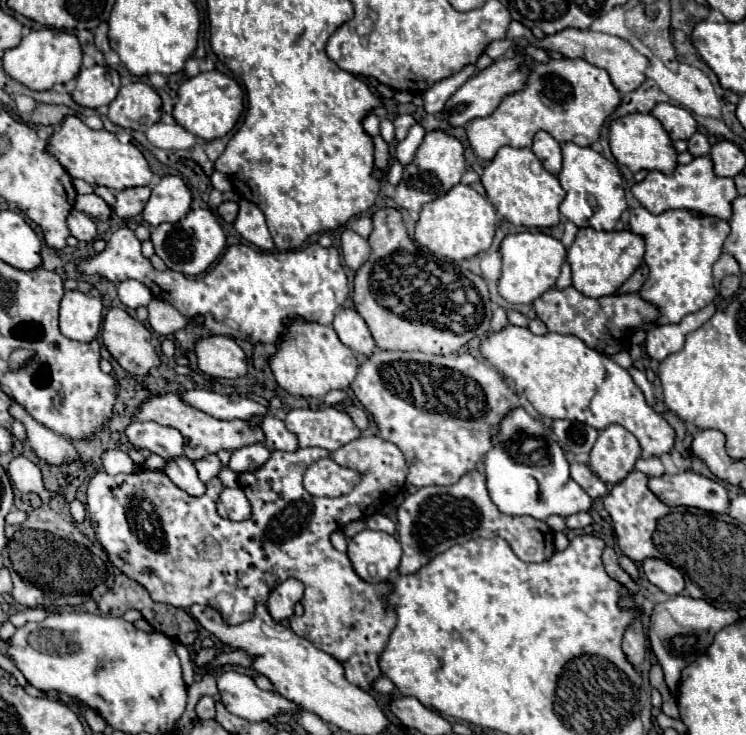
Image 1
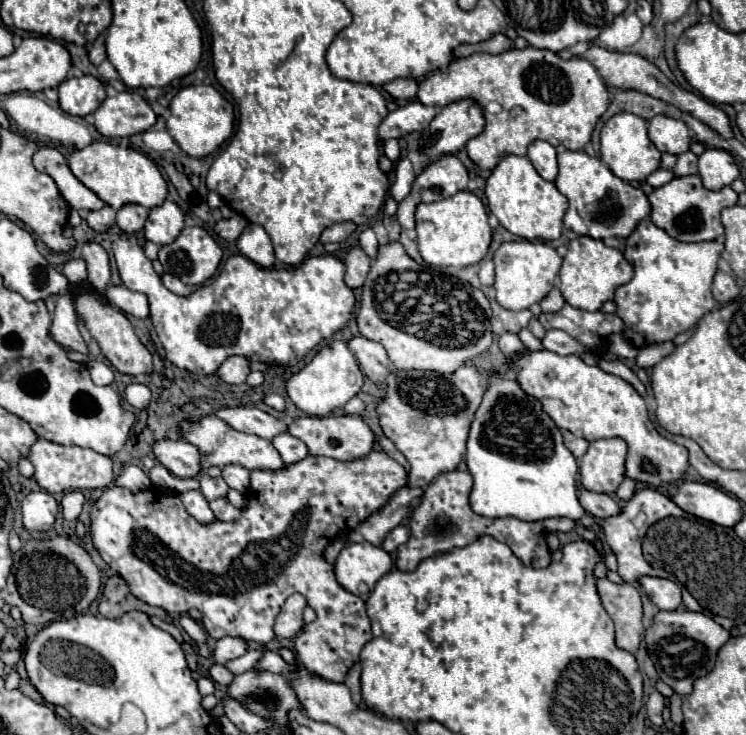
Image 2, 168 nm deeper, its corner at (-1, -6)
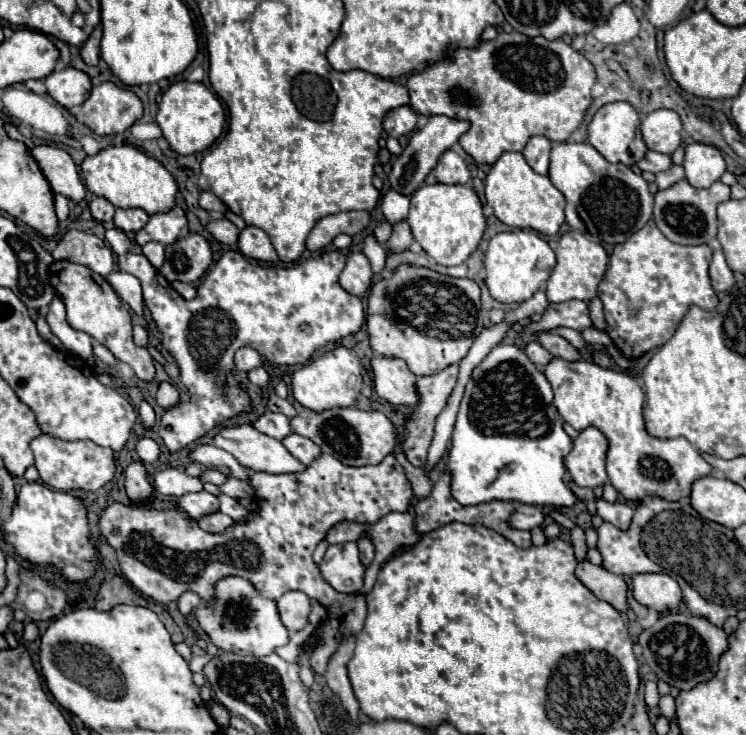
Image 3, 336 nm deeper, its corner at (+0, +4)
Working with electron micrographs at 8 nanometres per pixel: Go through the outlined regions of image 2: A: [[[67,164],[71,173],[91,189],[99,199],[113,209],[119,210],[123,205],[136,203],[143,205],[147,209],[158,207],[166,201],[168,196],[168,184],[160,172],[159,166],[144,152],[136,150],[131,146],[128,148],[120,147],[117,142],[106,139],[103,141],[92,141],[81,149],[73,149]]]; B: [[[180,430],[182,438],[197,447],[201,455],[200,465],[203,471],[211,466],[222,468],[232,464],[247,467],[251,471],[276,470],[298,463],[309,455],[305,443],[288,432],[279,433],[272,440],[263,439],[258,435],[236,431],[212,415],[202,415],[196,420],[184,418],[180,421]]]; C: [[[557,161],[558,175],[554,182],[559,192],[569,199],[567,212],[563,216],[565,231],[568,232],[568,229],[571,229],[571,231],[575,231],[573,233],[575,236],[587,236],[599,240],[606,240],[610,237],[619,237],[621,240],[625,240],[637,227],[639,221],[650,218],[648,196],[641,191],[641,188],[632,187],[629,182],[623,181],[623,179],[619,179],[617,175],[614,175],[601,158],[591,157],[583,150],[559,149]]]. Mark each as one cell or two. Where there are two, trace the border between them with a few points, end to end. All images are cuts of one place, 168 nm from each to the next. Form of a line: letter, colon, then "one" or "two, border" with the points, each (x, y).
A: one
B: two, border (272, 440), (272, 446), (286, 464)
C: one

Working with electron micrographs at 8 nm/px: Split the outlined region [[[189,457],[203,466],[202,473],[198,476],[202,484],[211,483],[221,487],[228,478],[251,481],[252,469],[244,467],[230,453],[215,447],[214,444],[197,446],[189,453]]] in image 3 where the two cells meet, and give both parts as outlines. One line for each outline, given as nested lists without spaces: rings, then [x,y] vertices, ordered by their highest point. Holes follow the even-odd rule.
[[[214,444],[199,445],[189,453],[193,462],[201,464],[203,468],[214,469],[223,473],[225,477],[240,481],[251,481],[252,469],[244,467],[230,453],[215,447]]]
[[[203,468],[202,473],[198,476],[198,479],[204,483],[211,483],[212,485],[217,485],[221,487],[224,482],[228,480],[223,473],[214,471],[214,469]]]

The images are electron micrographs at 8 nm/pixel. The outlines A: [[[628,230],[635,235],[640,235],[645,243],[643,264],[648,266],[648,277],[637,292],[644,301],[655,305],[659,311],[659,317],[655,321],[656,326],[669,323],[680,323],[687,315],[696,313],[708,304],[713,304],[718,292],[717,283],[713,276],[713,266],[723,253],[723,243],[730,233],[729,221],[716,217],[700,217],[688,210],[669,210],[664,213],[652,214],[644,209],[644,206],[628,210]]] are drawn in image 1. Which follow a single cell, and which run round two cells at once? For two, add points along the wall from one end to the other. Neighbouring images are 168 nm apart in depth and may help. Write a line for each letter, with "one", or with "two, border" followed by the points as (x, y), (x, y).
A: one

